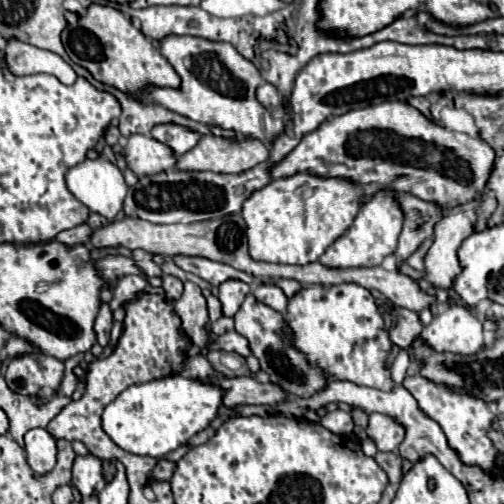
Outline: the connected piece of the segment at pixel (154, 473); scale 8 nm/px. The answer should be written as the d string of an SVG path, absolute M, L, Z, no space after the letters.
M158 459L156 467L154 467L154 469L150 471L150 475L148 475L148 481L170 481L172 471L174 471L174 463L172 463L172 461Z

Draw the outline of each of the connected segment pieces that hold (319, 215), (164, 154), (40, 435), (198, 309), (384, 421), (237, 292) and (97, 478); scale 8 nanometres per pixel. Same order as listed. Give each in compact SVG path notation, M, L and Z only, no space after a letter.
M304 173L290 179L272 179L264 189L246 199L242 209L248 227L250 257L280 265L308 265L318 261L338 237L346 235L360 209L362 195L362 189L344 179L322 179Z
M146 135L128 137L128 143L124 147L124 159L138 177L162 173L166 169L172 169L176 163L176 157L166 145Z
M32 429L24 435L28 465L36 475L46 475L54 469L56 441L46 429Z
M184 283L182 297L174 303L174 311L180 317L180 327L184 335L198 345L200 349L206 345L206 325L208 325L208 311L206 311L206 299L202 297L202 291L196 283Z
M370 413L366 433L376 443L378 451L396 451L404 439L404 427L382 413Z
M224 281L218 287L218 299L222 303L222 313L226 317L234 317L248 293L250 293L250 287L246 283L242 283L242 281Z
M94 455L76 457L72 469L72 485L82 497L94 497L94 489L102 485L102 465Z

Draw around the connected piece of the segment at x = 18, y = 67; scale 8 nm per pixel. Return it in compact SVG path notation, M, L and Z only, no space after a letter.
M18 39L8 41L4 49L4 57L6 57L6 65L10 73L18 77L48 73L48 75L54 75L64 85L72 85L78 77L74 69L60 55L46 51L46 49L38 49L28 43L22 43Z

